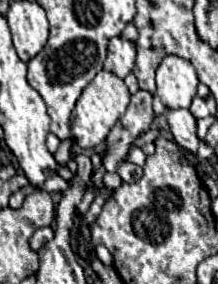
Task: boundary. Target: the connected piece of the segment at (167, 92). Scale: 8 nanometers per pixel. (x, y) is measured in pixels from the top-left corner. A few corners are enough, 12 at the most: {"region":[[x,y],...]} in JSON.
{"region":[[170,54],[156,70],[166,108],[190,108],[198,76]]}

